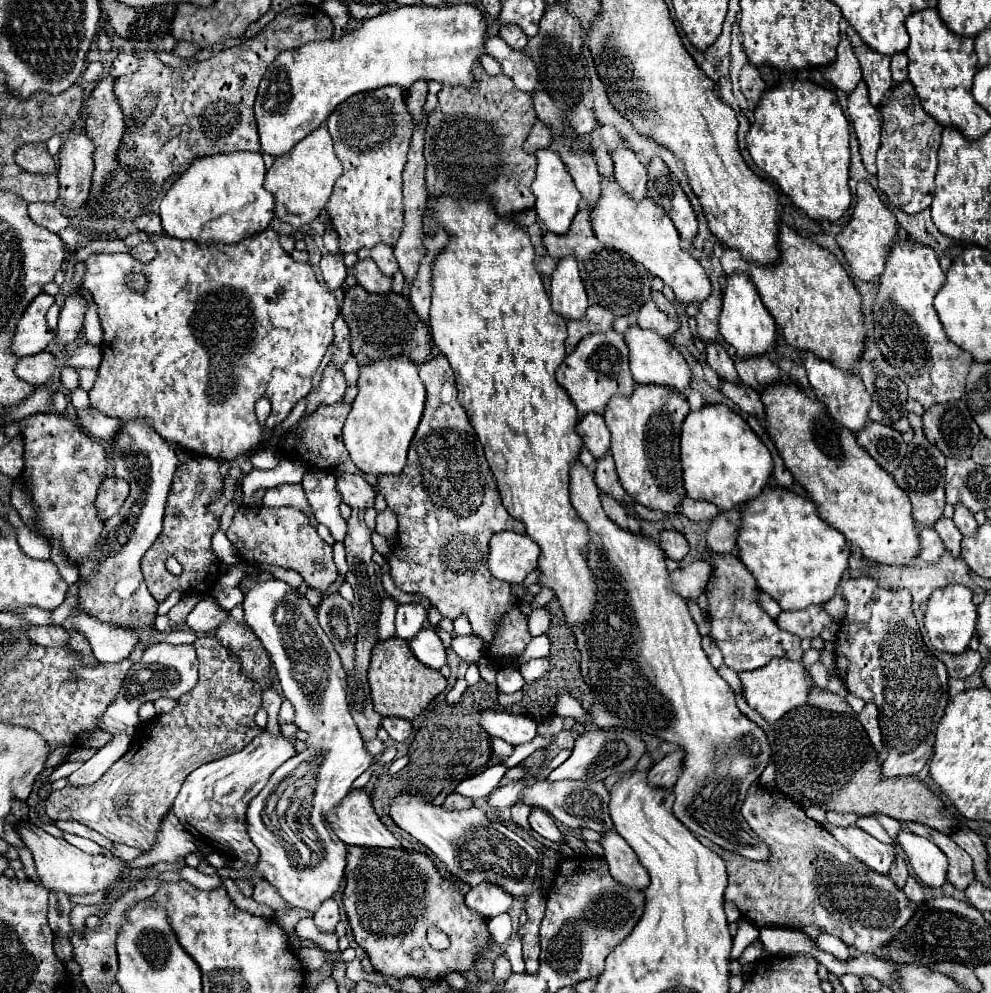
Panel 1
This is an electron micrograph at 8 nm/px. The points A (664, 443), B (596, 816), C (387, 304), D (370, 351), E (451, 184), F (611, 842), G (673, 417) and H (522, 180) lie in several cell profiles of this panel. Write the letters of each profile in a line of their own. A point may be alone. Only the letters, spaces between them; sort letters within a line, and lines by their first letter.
A G
B
C D
E H
F

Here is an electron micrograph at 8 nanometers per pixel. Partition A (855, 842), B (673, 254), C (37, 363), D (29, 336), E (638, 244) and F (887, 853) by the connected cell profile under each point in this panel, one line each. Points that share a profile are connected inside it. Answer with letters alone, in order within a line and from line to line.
A F
B E
C
D

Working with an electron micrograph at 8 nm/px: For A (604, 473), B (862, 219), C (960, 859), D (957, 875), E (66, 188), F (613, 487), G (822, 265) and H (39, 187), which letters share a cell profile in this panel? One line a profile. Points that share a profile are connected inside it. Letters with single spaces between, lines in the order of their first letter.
A F
B
C D
E
G
H

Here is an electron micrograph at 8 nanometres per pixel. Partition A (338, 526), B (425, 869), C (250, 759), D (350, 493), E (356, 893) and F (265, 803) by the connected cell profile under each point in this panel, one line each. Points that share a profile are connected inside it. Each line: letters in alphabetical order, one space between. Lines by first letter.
A
B E
C
D
F

